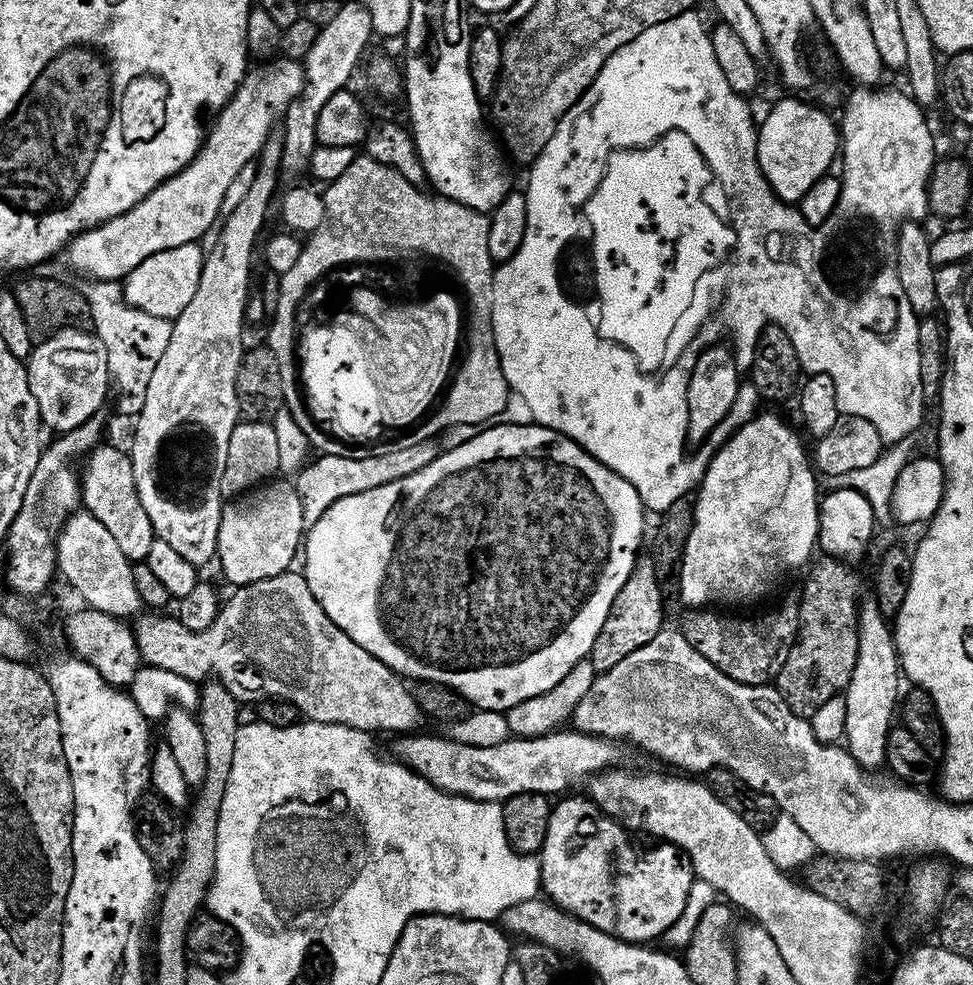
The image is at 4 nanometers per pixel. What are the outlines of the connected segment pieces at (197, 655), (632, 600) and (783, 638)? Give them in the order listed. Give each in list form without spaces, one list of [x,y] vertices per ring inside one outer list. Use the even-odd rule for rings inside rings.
[[[289,570],[278,578],[266,578],[266,582],[237,587],[232,593],[229,600],[227,597],[223,601],[214,626],[205,632],[186,630],[179,619],[164,616],[168,614],[141,615],[140,625],[134,628],[141,661],[147,667],[170,670],[170,674],[193,682],[207,681],[213,672],[218,683],[241,705],[256,704],[273,696],[293,704],[304,715],[301,717],[314,724],[341,724],[369,734],[412,734],[419,729],[416,727],[422,721],[422,713],[409,685],[381,660],[362,650],[328,617],[299,571]]]
[[[639,559],[629,582],[626,582],[622,593],[615,599],[610,618],[592,647],[590,659],[597,675],[604,675],[614,669],[623,659],[648,646],[664,630],[664,604],[666,598],[658,586],[657,571],[654,570],[652,560]]]
[[[795,599],[786,601],[781,608],[757,620],[739,620],[736,617],[739,615],[721,614],[716,610],[696,610],[691,615],[682,625],[690,646],[694,646],[694,650],[698,650],[698,654],[702,654],[702,658],[706,658],[715,668],[722,670],[722,674],[751,688],[763,688],[779,678],[800,632],[800,605]]]

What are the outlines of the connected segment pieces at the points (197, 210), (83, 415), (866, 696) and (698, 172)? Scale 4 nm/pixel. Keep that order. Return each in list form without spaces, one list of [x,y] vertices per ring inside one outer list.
[[[277,58],[255,65],[245,76],[230,103],[219,111],[219,116],[209,138],[205,139],[199,154],[178,175],[173,176],[156,188],[146,199],[141,201],[125,215],[108,220],[107,223],[92,229],[88,233],[80,233],[69,243],[66,250],[71,266],[82,274],[89,273],[95,281],[121,281],[138,268],[142,262],[156,253],[177,249],[178,246],[197,243],[202,236],[221,217],[222,201],[230,190],[231,183],[245,167],[253,163],[264,146],[278,128],[278,121],[288,107],[297,100],[304,89],[304,66],[299,60]]]
[[[91,331],[87,332],[59,332],[56,336],[49,336],[44,344],[27,361],[28,381],[30,390],[38,402],[40,418],[45,429],[53,428],[56,434],[73,432],[90,422],[97,415],[96,411],[108,400],[110,377],[107,366],[107,356],[102,342],[96,339]]]
[[[874,598],[861,603],[859,616],[858,661],[854,675],[844,696],[835,696],[818,714],[810,717],[812,730],[818,742],[833,746],[841,743],[846,731],[850,744],[888,743],[888,736],[894,726],[894,714],[902,696],[900,692],[900,664],[896,654],[896,644],[884,615],[884,610]]]
[[[670,134],[648,152],[616,156],[600,196],[592,200],[592,220],[596,220],[595,259],[599,261],[604,296],[604,336],[624,340],[640,356],[640,365],[648,375],[667,371],[671,362],[680,359],[680,352],[689,348],[692,332],[680,328],[680,304],[688,300],[696,276],[712,268],[728,252],[728,244],[732,244],[732,232],[724,228],[718,214],[713,214],[700,197],[709,178],[692,143],[683,134]]]

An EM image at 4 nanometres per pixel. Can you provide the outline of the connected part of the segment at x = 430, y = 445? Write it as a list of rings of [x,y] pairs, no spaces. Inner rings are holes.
[[[422,442],[400,450],[392,450],[380,455],[348,458],[346,456],[326,456],[318,462],[309,463],[297,475],[296,485],[303,506],[303,526],[305,531],[311,531],[321,520],[322,515],[334,502],[354,494],[378,486],[389,485],[390,482],[400,481],[410,474],[424,469],[440,456],[442,446],[436,442]]]

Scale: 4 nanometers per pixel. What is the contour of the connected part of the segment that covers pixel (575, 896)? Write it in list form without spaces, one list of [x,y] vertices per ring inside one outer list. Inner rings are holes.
[[[591,799],[563,800],[552,809],[550,830],[539,857],[543,895],[563,912],[629,944],[644,946],[652,942],[648,940],[659,941],[682,917],[690,897],[694,873],[687,856],[672,844],[665,843],[656,846],[660,848],[648,848],[643,852],[632,845],[629,829],[608,819]]]

